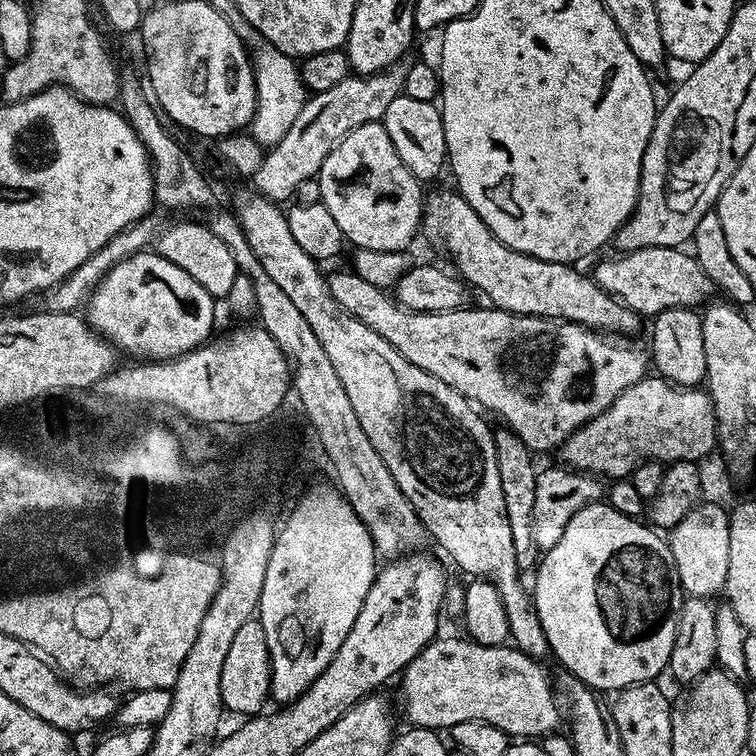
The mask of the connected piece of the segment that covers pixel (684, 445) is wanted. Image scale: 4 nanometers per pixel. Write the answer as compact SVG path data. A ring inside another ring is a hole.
M659 374L645 375L644 379L634 382L622 394L618 394L604 412L600 412L592 420L586 422L573 432L558 449L563 463L577 471L595 474L605 478L628 478L633 468L645 460L671 462L673 460L690 460L700 462L717 447L716 415L712 409L712 400L707 391L700 386L677 386L665 380Z

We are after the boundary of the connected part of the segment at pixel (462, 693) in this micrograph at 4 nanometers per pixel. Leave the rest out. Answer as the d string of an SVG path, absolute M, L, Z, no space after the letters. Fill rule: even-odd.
M442 636L431 640L403 670L404 716L409 725L451 730L458 722L485 720L490 722L490 726L498 726L512 738L543 738L559 729L556 727L562 724L562 708L553 681L550 676L548 680L537 659L515 646L486 646L475 644L467 638L459 640L456 636Z

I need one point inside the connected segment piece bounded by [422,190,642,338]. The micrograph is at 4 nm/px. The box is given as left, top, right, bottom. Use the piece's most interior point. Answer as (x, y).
(516, 283)

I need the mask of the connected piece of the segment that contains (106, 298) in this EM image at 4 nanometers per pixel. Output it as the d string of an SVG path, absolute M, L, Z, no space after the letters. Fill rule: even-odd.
M145 250L118 262L104 275L87 302L86 319L99 336L121 353L129 352L144 362L159 362L184 356L213 335L216 304L186 270L166 262L155 250Z

